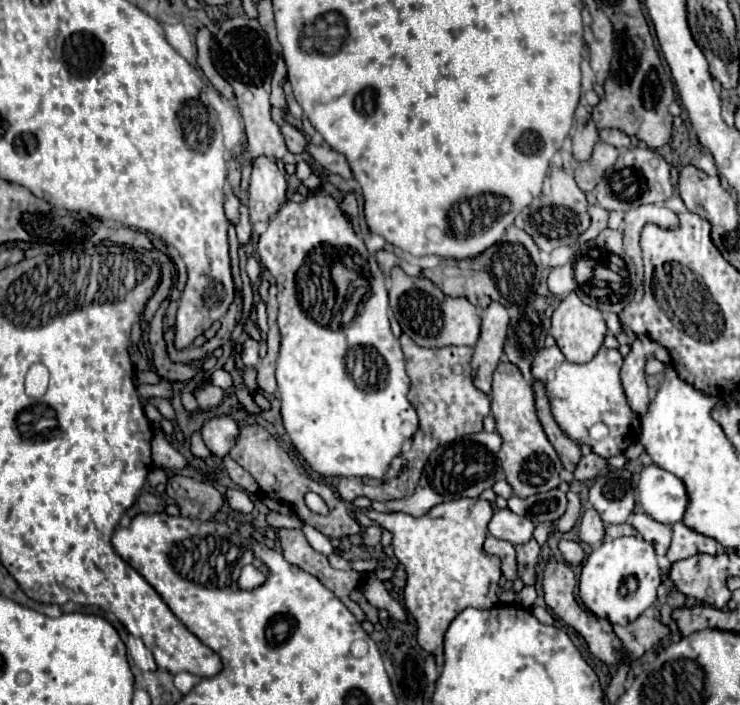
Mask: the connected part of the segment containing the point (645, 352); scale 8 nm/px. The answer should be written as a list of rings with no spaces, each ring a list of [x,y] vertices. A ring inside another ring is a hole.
[[[634,340],[630,354],[624,358],[624,366],[622,366],[622,386],[626,390],[628,396],[628,404],[630,408],[638,414],[644,416],[650,404],[648,398],[648,386],[646,386],[646,374],[644,374],[644,364],[648,360],[648,356],[656,356],[658,360],[668,362],[668,350],[652,340]]]

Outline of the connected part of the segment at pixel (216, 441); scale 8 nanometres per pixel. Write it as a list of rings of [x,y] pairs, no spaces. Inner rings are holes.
[[[216,416],[216,418],[202,424],[200,434],[202,434],[204,444],[210,448],[210,452],[214,456],[222,458],[236,444],[238,424],[232,416]]]

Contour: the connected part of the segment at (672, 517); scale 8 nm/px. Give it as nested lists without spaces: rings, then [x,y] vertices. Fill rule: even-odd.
[[[654,464],[646,466],[640,474],[638,498],[640,508],[650,518],[668,526],[682,522],[688,506],[688,494],[684,482]]]

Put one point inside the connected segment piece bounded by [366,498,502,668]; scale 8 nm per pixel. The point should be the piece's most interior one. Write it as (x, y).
(448, 570)

